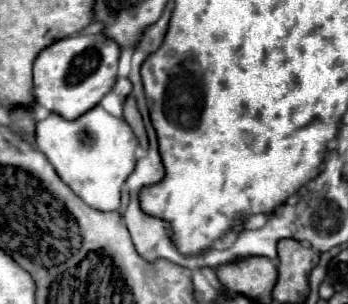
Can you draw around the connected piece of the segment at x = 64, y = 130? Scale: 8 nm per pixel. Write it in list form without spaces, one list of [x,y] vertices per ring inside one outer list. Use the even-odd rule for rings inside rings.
[[[101,106],[91,108],[77,120],[63,120],[61,116],[49,114],[45,120],[37,122],[37,148],[51,160],[55,172],[59,172],[59,178],[91,208],[101,210],[101,212],[115,212],[121,206],[121,188],[127,180],[127,176],[135,168],[135,148],[137,140],[135,134],[131,132],[129,124],[123,118],[115,118],[109,112],[105,112]]]

